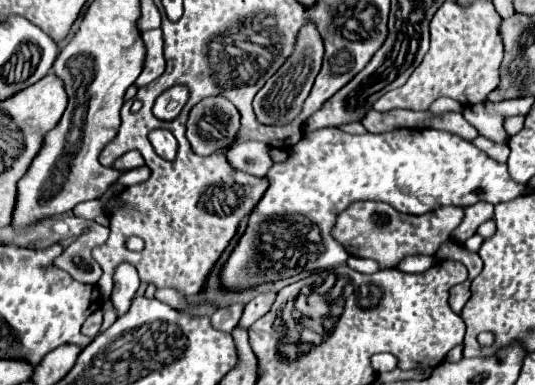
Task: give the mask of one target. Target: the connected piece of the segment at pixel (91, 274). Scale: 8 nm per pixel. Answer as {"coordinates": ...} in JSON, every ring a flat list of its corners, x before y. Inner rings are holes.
{"coordinates":[[105,226,89,228,89,234,81,234,79,238,75,238,67,246,67,250,55,258,55,266,61,266,77,282,97,284,97,280,101,278,101,266,95,260,91,260,91,248,103,244,107,238,109,228]]}

